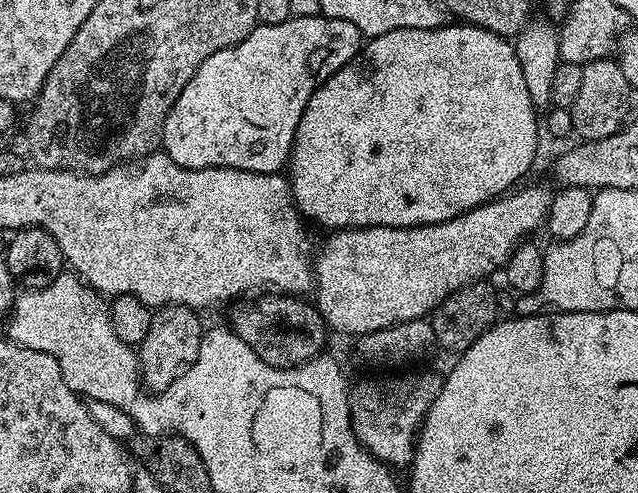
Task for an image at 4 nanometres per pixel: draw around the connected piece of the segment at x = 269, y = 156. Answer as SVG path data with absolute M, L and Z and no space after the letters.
M323 16L314 18L291 17L282 24L270 24L269 26L258 24L238 44L234 44L230 48L222 48L222 52L214 52L214 56L202 60L202 68L198 68L198 72L194 72L194 76L190 76L190 84L186 84L186 88L182 88L178 100L174 100L174 108L170 108L170 112L166 116L164 137L162 139L163 153L168 154L170 160L174 160L174 164L191 170L221 166L222 168L262 172L263 174L281 173L287 167L288 158L292 154L298 120L302 120L302 112L306 112L306 104L310 104L310 96L314 96L316 89L330 76L334 76L334 72L338 72L338 68L345 66L360 51L361 45L362 35L360 30L354 28L354 24L350 24L350 20L338 20L337 18Z

